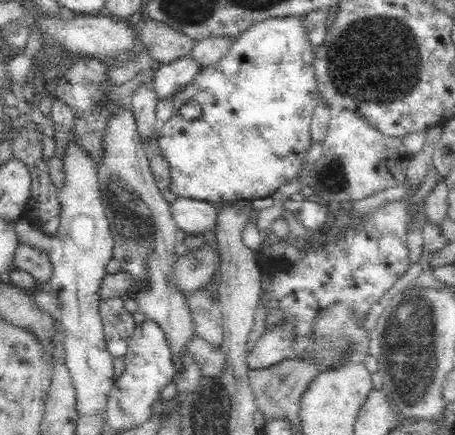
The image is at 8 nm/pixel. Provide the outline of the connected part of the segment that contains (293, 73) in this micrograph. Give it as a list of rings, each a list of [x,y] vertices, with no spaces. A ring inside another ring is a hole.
[[[270,18],[263,22],[256,23],[254,26],[248,28],[248,30],[241,32],[239,35],[233,37],[234,42],[230,46],[230,50],[222,56],[222,58],[212,66],[206,66],[200,70],[198,74],[193,76],[192,82],[184,85],[176,94],[172,97],[173,107],[171,115],[168,120],[159,123],[158,135],[157,135],[157,148],[159,148],[160,156],[165,160],[169,170],[169,190],[174,194],[194,199],[206,201],[210,204],[214,202],[228,202],[228,200],[251,200],[256,203],[268,203],[270,196],[274,191],[278,190],[280,186],[284,184],[290,184],[294,182],[294,178],[298,176],[302,164],[305,162],[306,153],[309,152],[310,144],[309,136],[310,123],[312,115],[316,105],[320,98],[317,94],[316,77],[313,74],[313,55],[314,48],[308,43],[308,39],[305,37],[301,22],[302,18]],[[188,98],[194,98],[198,100],[202,105],[202,116],[200,118],[194,118],[192,121],[184,120],[180,114],[178,114],[178,108],[180,104]]]

